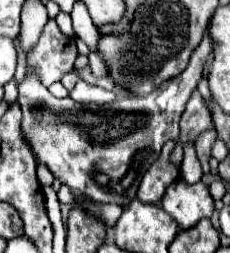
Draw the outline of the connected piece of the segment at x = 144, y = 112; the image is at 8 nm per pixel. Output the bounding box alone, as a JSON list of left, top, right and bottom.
[18,30,212,208]

